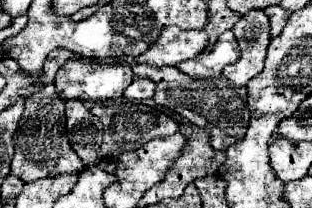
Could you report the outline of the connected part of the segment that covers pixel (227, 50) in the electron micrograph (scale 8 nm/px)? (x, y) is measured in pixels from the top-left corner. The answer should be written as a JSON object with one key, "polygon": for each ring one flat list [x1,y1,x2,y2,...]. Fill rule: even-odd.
{"polygon":[[225,31,211,49,201,51,195,59,183,61,177,65,179,71,187,73,189,77,219,77,225,65,231,65,239,59,239,47,235,41,233,31]]}

